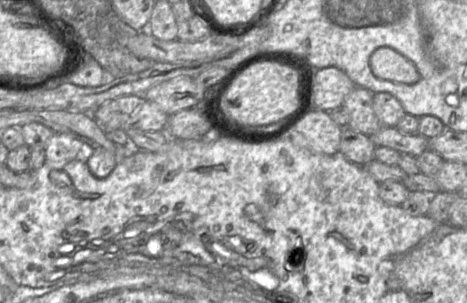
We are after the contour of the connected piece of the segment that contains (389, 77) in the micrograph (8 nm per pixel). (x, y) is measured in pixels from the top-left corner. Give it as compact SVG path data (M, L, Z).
M380 47L370 56L370 69L375 77L393 83L412 85L420 80L415 65L390 47Z

